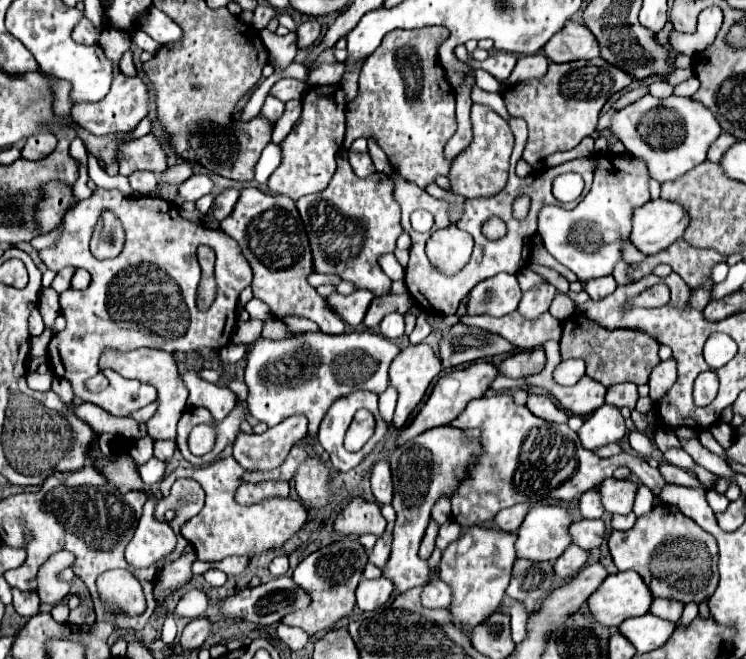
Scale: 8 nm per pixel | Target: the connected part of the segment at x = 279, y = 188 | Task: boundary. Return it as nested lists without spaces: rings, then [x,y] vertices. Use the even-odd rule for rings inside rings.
[[[314,85],[302,97],[302,115],[296,127],[280,143],[282,163],[268,179],[270,193],[288,195],[298,201],[304,195],[320,193],[328,187],[336,171],[336,153],[343,146],[346,129],[346,101],[338,85]],[[340,125],[340,131],[336,127]]]

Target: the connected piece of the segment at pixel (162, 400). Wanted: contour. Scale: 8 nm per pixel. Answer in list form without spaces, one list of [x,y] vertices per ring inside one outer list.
[[[136,349],[128,353],[110,353],[110,357],[102,357],[102,367],[110,367],[118,371],[122,377],[128,379],[140,379],[144,383],[150,383],[158,389],[158,411],[156,415],[146,423],[148,435],[152,439],[174,439],[176,437],[176,423],[180,415],[186,411],[186,399],[188,389],[178,373],[178,365],[174,357],[160,349]]]

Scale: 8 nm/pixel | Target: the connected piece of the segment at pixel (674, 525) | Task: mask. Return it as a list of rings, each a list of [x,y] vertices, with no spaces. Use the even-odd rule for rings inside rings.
[[[660,503],[638,517],[628,531],[612,531],[608,547],[618,571],[634,569],[650,587],[652,597],[666,597],[680,603],[708,599],[718,587],[718,545],[716,539],[688,519],[676,505]]]

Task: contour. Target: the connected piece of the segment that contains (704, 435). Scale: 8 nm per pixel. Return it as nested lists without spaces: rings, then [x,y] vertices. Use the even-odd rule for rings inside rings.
[[[709,430],[702,431],[703,432],[698,437],[700,443],[708,450],[725,459],[725,449],[720,446],[720,444],[715,440]]]

